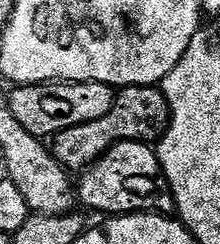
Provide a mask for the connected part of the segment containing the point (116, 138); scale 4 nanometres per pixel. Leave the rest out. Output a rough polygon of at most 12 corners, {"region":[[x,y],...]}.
{"region":[[123,86],[100,120],[53,135],[81,172],[118,142],[157,143],[170,126],[158,86]]}

